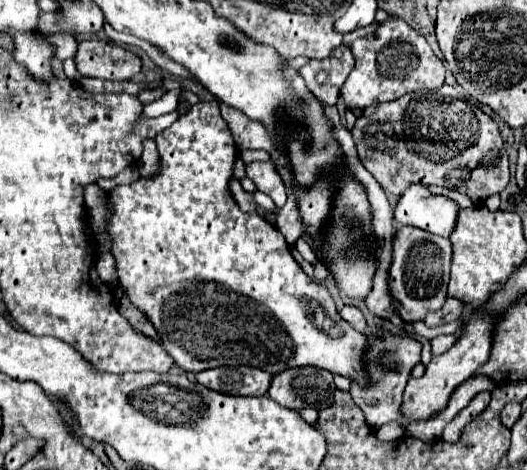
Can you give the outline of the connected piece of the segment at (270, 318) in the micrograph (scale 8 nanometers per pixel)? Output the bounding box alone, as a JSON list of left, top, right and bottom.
[109,99,371,387]

